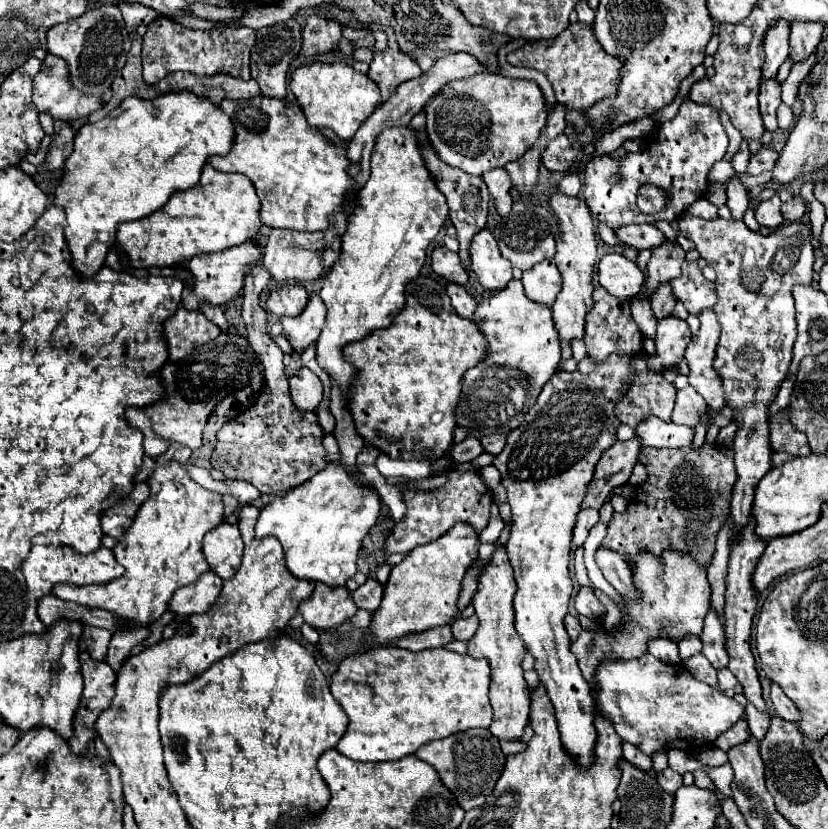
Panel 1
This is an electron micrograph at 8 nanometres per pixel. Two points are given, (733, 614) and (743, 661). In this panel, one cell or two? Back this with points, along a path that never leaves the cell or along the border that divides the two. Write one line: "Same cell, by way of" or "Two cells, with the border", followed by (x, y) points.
Same cell, by way of (742, 624), (739, 647)

